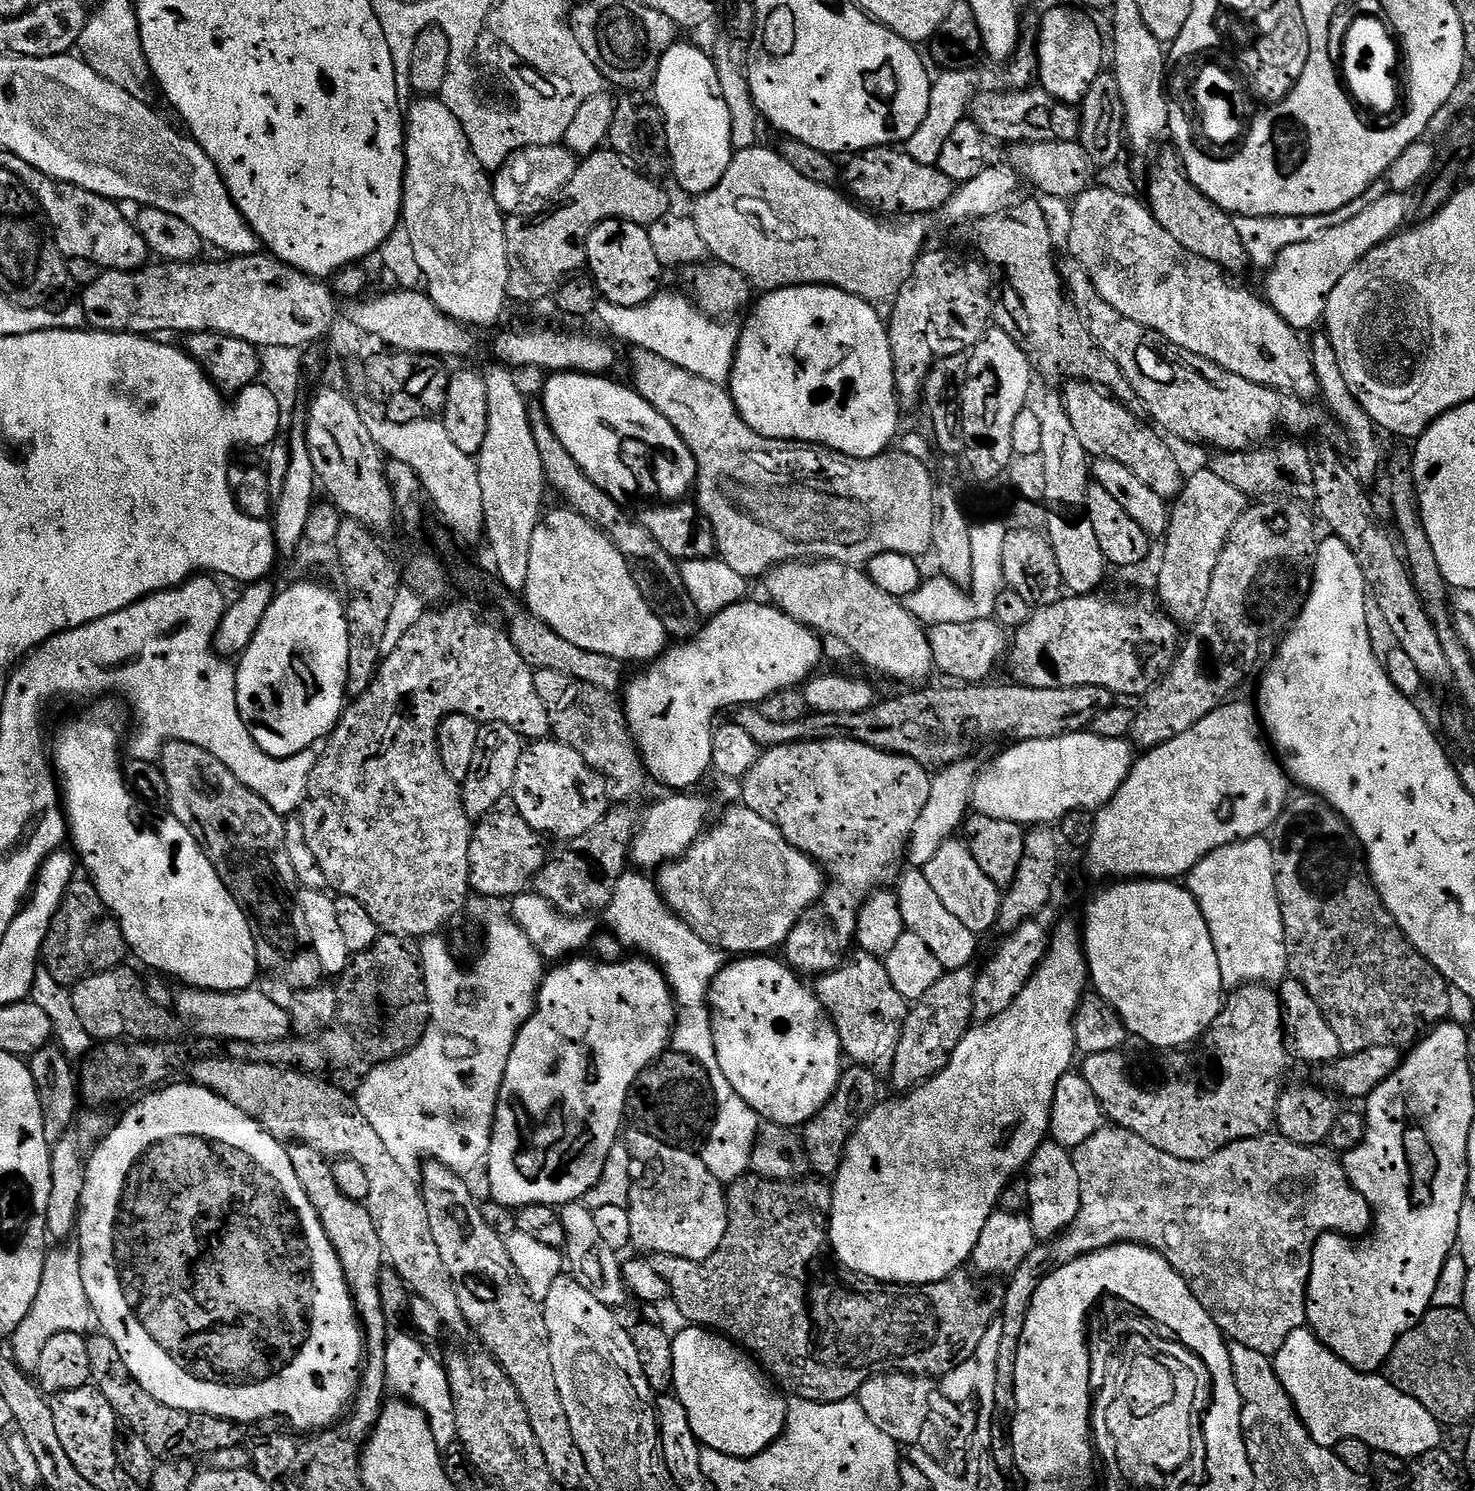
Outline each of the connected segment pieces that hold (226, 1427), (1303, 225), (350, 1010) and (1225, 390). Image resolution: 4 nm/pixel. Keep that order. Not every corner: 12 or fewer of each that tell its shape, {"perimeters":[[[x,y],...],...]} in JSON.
{"perimeters":[[[87,1337],[91,1383],[158,1458],[244,1444],[245,1425],[158,1402],[118,1346]],[[1374,181],[1354,202],[1330,214],[1236,216],[1238,238],[1261,270],[1294,242],[1358,218],[1387,196]],[[381,935],[338,977],[311,1038],[200,1038],[355,1090],[428,1029],[420,944]],[[1067,273],[1096,345],[1169,437],[1242,452],[1323,407],[1170,343]]]}

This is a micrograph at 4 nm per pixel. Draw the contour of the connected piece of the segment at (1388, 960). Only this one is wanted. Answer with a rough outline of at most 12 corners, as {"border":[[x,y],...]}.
{"border":[[1318,794],[1270,832],[1288,972],[1341,1053],[1449,1019]]}

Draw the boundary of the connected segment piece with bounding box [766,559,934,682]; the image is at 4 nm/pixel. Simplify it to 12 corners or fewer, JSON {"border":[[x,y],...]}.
{"border":[[787,560],[770,600],[898,680],[934,672],[927,631],[867,571]]}

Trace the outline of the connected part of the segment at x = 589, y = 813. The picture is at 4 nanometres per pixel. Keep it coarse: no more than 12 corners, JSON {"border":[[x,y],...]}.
{"border":[[559,738],[525,747],[510,800],[567,842],[607,815],[610,784]]}

